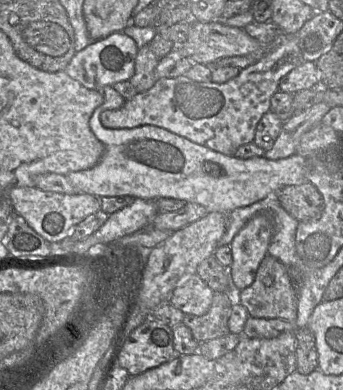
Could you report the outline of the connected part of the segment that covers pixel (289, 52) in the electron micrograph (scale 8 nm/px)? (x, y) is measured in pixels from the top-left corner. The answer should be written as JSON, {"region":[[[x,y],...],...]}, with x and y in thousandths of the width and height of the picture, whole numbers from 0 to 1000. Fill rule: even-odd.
{"region":[[[828,95],[787,121],[752,159],[700,179],[688,197],[656,213],[571,210],[539,195],[466,200],[434,231],[405,236],[388,251],[367,256],[350,279],[300,285],[292,308],[297,321],[318,331],[394,328],[414,321],[469,326],[566,367],[662,400],[682,400],[703,372],[738,364],[749,318],[764,297],[787,285],[790,249],[813,233],[816,205],[883,159],[889,156],[866,97]]]}

